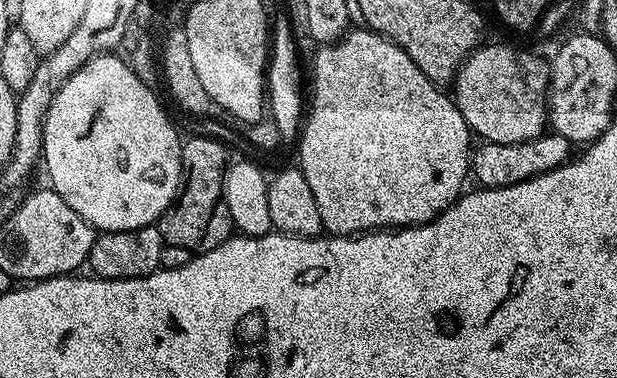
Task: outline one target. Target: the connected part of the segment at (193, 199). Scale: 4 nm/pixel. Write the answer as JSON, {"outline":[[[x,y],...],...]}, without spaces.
{"outline":[[[185,136],[181,142],[181,171],[183,183],[177,190],[173,204],[156,223],[166,244],[183,246],[195,254],[215,250],[234,231],[233,223],[223,198],[223,178],[227,159],[225,148],[209,136]]]}

